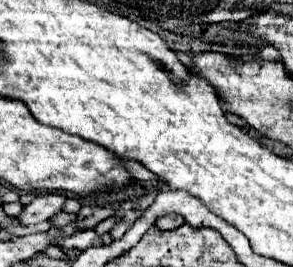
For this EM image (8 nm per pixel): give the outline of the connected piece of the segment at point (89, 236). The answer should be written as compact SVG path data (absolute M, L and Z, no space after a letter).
M84 230L84 232L78 232L74 236L58 238L58 246L64 248L64 250L70 250L70 248L86 250L90 246L100 246L100 244L102 244L102 240L100 240L100 236L94 230Z

